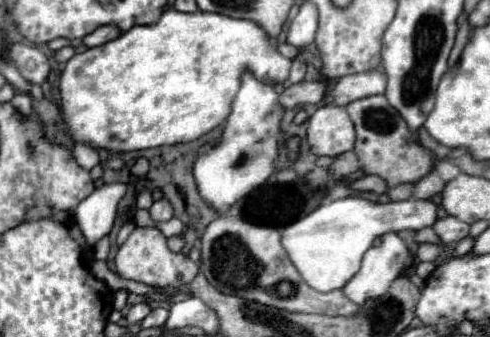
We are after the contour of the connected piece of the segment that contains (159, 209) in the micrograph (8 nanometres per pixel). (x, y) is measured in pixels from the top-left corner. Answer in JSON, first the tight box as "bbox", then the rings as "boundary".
{"bbox":[149,200,173,222],"boundary":[[[157,200],[153,202],[153,206],[149,208],[149,214],[155,222],[165,222],[165,220],[171,220],[173,218],[173,210],[171,210],[171,204],[167,200]]]}

